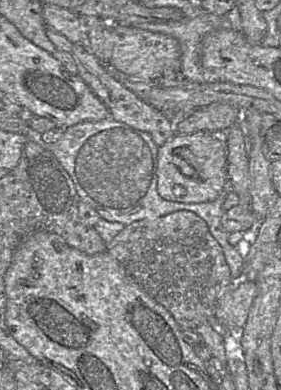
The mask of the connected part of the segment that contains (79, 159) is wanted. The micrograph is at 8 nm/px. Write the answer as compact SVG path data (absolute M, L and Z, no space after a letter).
M107 118L107 119L100 120L100 121L86 121L86 122L81 122L81 123L78 123L76 125L73 125L73 126L70 126L70 127L64 129L64 132L63 132L61 139L56 144L49 146L49 148L53 151L57 160L60 162L62 167L66 170L66 172L71 177L71 179L75 185L75 189L76 189L76 192L77 192L77 195L79 197L80 202L85 202L85 203L89 204L90 206L92 206L98 212L98 214L100 215L100 217L102 219L104 219L108 222L121 223L124 226L128 226L134 222L138 222L138 221L142 221L142 220L156 220L156 219L159 219L161 217L164 217L168 214L174 213L177 211L193 212L194 214L196 214L198 217L200 217L201 219L203 219L206 222L207 227L209 229L209 232L211 233L211 235L215 238L215 240L221 246L226 263L228 264L228 266L230 268L232 279L234 281L239 281L239 280L243 279L243 271L244 271L246 257L242 257L236 251L234 246L232 246L228 242L228 239L227 239L228 233L226 231L224 231L224 229L222 227L222 223L221 223L221 219L222 219L222 216L224 214L224 211L223 211L224 201L225 201L227 195L230 192L232 192L232 189L231 189L230 184L228 183L228 179L227 179L227 171L226 171L226 185L224 187L224 190L220 193L220 195L214 201L203 202L203 203L183 204L183 203L166 201L158 194L158 191L157 191L157 164L158 164L158 148L159 147L155 144L152 137L147 132L139 131L139 130L137 130L137 129L135 129L135 128L133 128L133 127L131 127L123 122L116 121L112 118Z

